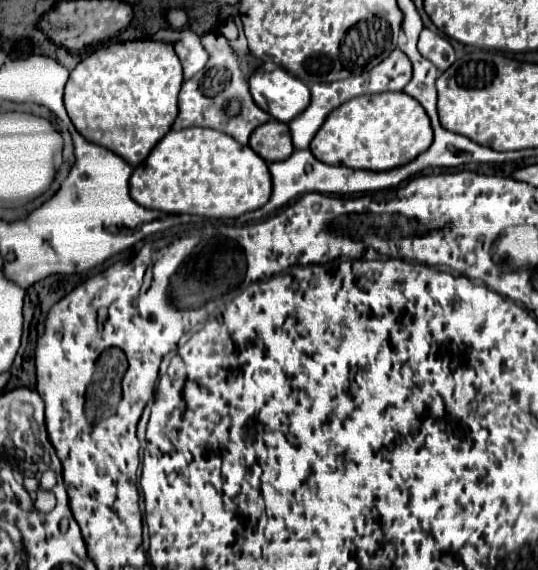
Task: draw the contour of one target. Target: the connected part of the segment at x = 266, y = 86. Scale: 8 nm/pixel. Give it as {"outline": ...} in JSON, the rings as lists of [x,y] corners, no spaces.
{"outline":[[[258,69],[250,77],[250,93],[260,109],[270,113],[274,119],[282,123],[290,123],[290,119],[298,117],[310,105],[310,89],[290,75],[284,69],[274,69],[266,73]]]}

